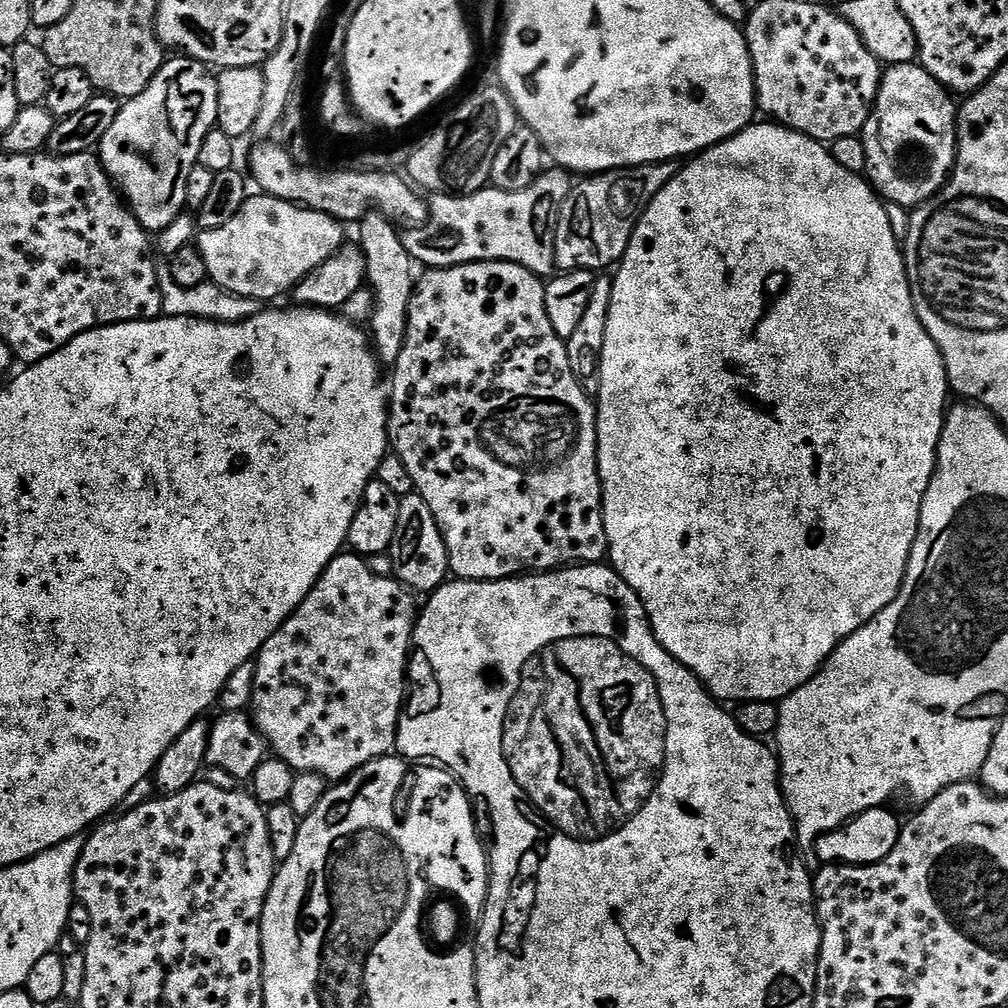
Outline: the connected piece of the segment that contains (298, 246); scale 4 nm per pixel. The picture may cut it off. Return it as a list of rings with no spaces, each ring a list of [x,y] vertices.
[[[267,194],[249,195],[248,201],[226,222],[226,226],[218,226],[218,230],[203,230],[198,236],[198,247],[202,254],[202,262],[206,262],[208,280],[251,300],[276,302],[283,292],[291,293],[322,262],[326,262],[335,252],[345,247],[345,225],[321,212],[315,212],[299,204],[291,204],[288,200],[279,200]]]

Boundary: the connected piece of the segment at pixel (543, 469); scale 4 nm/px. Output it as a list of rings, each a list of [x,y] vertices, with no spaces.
[[[482,260],[482,261],[480,261],[480,263],[479,263],[479,264],[459,264],[459,265],[458,265],[458,266],[454,266],[454,267],[453,267],[453,268],[434,268],[434,269],[431,269],[431,270],[428,270],[428,271],[425,271],[425,273],[426,273],[426,274],[425,274],[425,276],[424,276],[424,277],[423,277],[423,276],[422,276],[422,275],[421,275],[421,276],[420,276],[420,277],[419,277],[419,279],[417,279],[417,281],[416,281],[416,286],[415,286],[415,288],[413,288],[413,289],[412,289],[412,300],[411,300],[411,302],[410,302],[410,303],[408,303],[408,325],[407,325],[407,326],[406,326],[406,342],[405,342],[405,343],[404,343],[404,345],[403,345],[403,346],[402,346],[402,354],[398,354],[398,358],[397,358],[397,359],[396,359],[396,362],[395,362],[395,365],[394,365],[394,371],[396,371],[396,373],[394,373],[394,374],[393,374],[393,376],[392,376],[392,384],[391,384],[391,380],[390,380],[390,403],[389,403],[389,405],[388,405],[388,438],[389,438],[389,441],[390,441],[390,448],[391,448],[391,451],[392,451],[392,452],[393,452],[393,453],[395,453],[395,455],[397,455],[397,456],[400,456],[400,457],[401,457],[401,458],[402,458],[402,462],[406,462],[406,470],[410,470],[410,478],[414,478],[414,489],[415,489],[415,491],[417,491],[417,492],[419,492],[419,494],[420,494],[420,496],[421,496],[421,497],[422,497],[422,499],[423,499],[423,500],[424,500],[424,501],[425,501],[425,502],[426,502],[426,506],[430,506],[430,510],[431,510],[431,511],[432,511],[432,513],[433,513],[433,514],[434,514],[434,518],[435,518],[435,519],[436,519],[436,521],[437,521],[437,522],[438,522],[438,526],[439,526],[439,527],[440,527],[440,533],[441,533],[441,534],[442,534],[442,538],[443,538],[443,539],[444,539],[444,545],[445,545],[445,546],[446,546],[446,550],[447,550],[447,551],[448,551],[448,566],[449,566],[449,569],[450,569],[450,572],[451,572],[451,575],[452,575],[452,576],[453,576],[453,577],[455,577],[455,579],[458,579],[458,580],[507,580],[507,579],[509,579],[509,578],[515,578],[515,577],[517,577],[517,576],[519,576],[519,575],[521,575],[521,574],[543,574],[543,573],[545,573],[545,572],[547,572],[547,571],[549,571],[549,570],[559,570],[559,569],[561,569],[561,568],[563,568],[563,567],[565,567],[565,566],[572,566],[572,565],[575,565],[575,564],[576,564],[576,563],[577,563],[577,562],[579,562],[579,563],[580,563],[580,564],[598,564],[598,563],[601,563],[601,561],[603,561],[603,560],[604,560],[604,559],[605,559],[605,557],[607,557],[607,555],[608,555],[608,539],[607,539],[607,538],[606,538],[606,530],[605,530],[605,529],[604,529],[604,499],[603,499],[603,498],[602,498],[602,494],[601,494],[601,493],[600,493],[600,474],[599,474],[599,471],[598,471],[598,469],[597,469],[597,467],[596,467],[596,406],[595,406],[595,403],[593,403],[593,401],[592,401],[592,400],[591,400],[591,399],[590,399],[590,396],[589,396],[589,393],[587,393],[587,392],[585,392],[585,390],[584,390],[584,387],[583,387],[583,386],[582,386],[582,385],[580,385],[580,383],[579,383],[579,382],[578,382],[578,378],[577,378],[577,377],[576,377],[576,375],[575,375],[575,374],[574,374],[574,370],[570,370],[570,358],[569,358],[569,357],[568,357],[568,345],[567,345],[567,343],[566,343],[566,342],[565,342],[565,341],[564,341],[564,340],[563,340],[563,339],[562,339],[562,338],[558,338],[558,334],[554,334],[554,326],[550,326],[550,318],[549,318],[549,317],[548,317],[548,315],[547,315],[547,314],[546,314],[546,298],[545,298],[545,297],[544,297],[544,289],[545,289],[545,287],[546,287],[546,284],[545,284],[545,281],[544,281],[544,280],[543,280],[543,279],[541,279],[541,277],[539,277],[539,276],[536,276],[536,275],[535,275],[535,274],[533,274],[533,273],[532,273],[532,272],[531,272],[531,271],[530,271],[530,270],[526,270],[526,269],[525,269],[525,268],[523,268],[523,267],[522,267],[522,266],[518,266],[518,265],[517,265],[517,264],[512,264],[512,263],[510,263],[510,262],[509,262],[509,261],[508,261],[508,260]]]

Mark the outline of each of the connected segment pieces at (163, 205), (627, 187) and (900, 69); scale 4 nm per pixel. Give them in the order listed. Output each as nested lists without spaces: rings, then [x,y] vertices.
[[[183,54],[173,57],[173,60],[172,57],[165,59],[158,74],[149,82],[146,90],[142,90],[142,94],[121,107],[118,118],[114,118],[114,126],[106,130],[106,138],[102,138],[98,149],[100,162],[108,176],[136,215],[136,221],[149,234],[166,230],[166,226],[170,226],[170,222],[185,211],[186,182],[190,178],[190,170],[199,164],[202,142],[206,142],[206,134],[216,127],[218,118],[218,86],[209,65]]]
[[[665,162],[662,164],[639,164],[636,168],[622,168],[614,172],[601,172],[599,174],[589,175],[587,178],[573,187],[572,192],[566,198],[566,202],[560,207],[560,213],[558,214],[558,222],[556,223],[556,266],[561,273],[565,272],[590,272],[593,274],[599,273],[601,270],[611,269],[613,266],[619,265],[621,258],[624,256],[624,252],[628,248],[630,238],[634,234],[636,224],[640,220],[640,216],[644,213],[645,208],[648,206],[649,200],[653,200],[662,189],[673,178],[676,177],[678,168],[675,163]]]
[[[919,63],[893,64],[881,75],[880,89],[862,139],[866,146],[866,179],[889,205],[901,204],[915,210],[940,193],[956,165],[956,126],[958,108],[947,88],[932,77]]]

